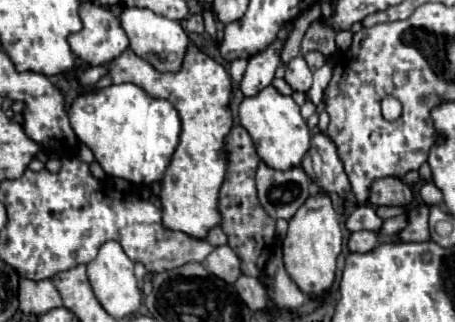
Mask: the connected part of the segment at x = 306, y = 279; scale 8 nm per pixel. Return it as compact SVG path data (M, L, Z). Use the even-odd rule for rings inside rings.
M317 192L315 196L309 196L305 204L289 220L289 230L283 240L283 260L287 274L299 286L299 290L307 292L309 296L321 296L333 284L335 262L341 248L343 232L329 194Z

